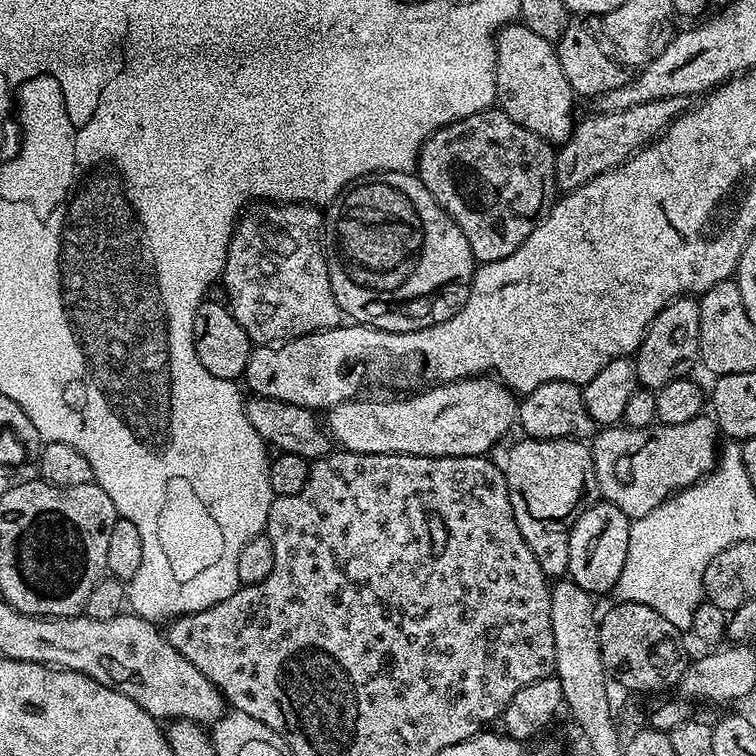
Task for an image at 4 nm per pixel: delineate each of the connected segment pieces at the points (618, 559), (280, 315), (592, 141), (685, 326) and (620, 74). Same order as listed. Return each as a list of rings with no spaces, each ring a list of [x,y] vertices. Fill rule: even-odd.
[[[593,502],[581,514],[570,534],[570,558],[567,575],[582,590],[593,594],[611,593],[624,580],[623,567],[626,566],[628,547],[630,546],[631,526],[629,520],[618,506],[607,502]]]
[[[260,202],[243,213],[232,231],[222,277],[228,295],[226,307],[246,330],[248,339],[260,346],[275,346],[311,332],[341,327],[342,313],[330,286],[326,248],[322,243],[322,212],[310,204],[274,204]]]
[[[671,96],[670,98],[662,98],[661,100],[655,100],[654,102],[642,102],[638,106],[626,106],[626,110],[614,110],[613,112],[602,112],[599,110],[593,111],[593,116],[588,116],[584,121],[577,123],[572,129],[572,137],[565,140],[563,144],[559,145],[558,151],[556,152],[556,186],[561,193],[573,192],[578,186],[582,186],[586,182],[590,182],[594,178],[598,178],[598,174],[608,172],[611,168],[617,168],[619,164],[625,164],[635,152],[640,151],[641,148],[645,148],[648,144],[651,144],[657,136],[660,136],[675,122],[675,120],[684,115],[690,107],[690,100],[687,96]]]
[[[692,296],[672,300],[650,322],[644,340],[634,353],[637,381],[653,390],[689,375],[700,359],[700,302]]]
[[[573,15],[555,45],[555,50],[562,62],[562,74],[566,74],[566,82],[570,82],[577,97],[605,96],[610,90],[621,88],[630,78],[629,65],[621,60],[618,50],[614,50],[614,42],[606,38],[601,17]]]

